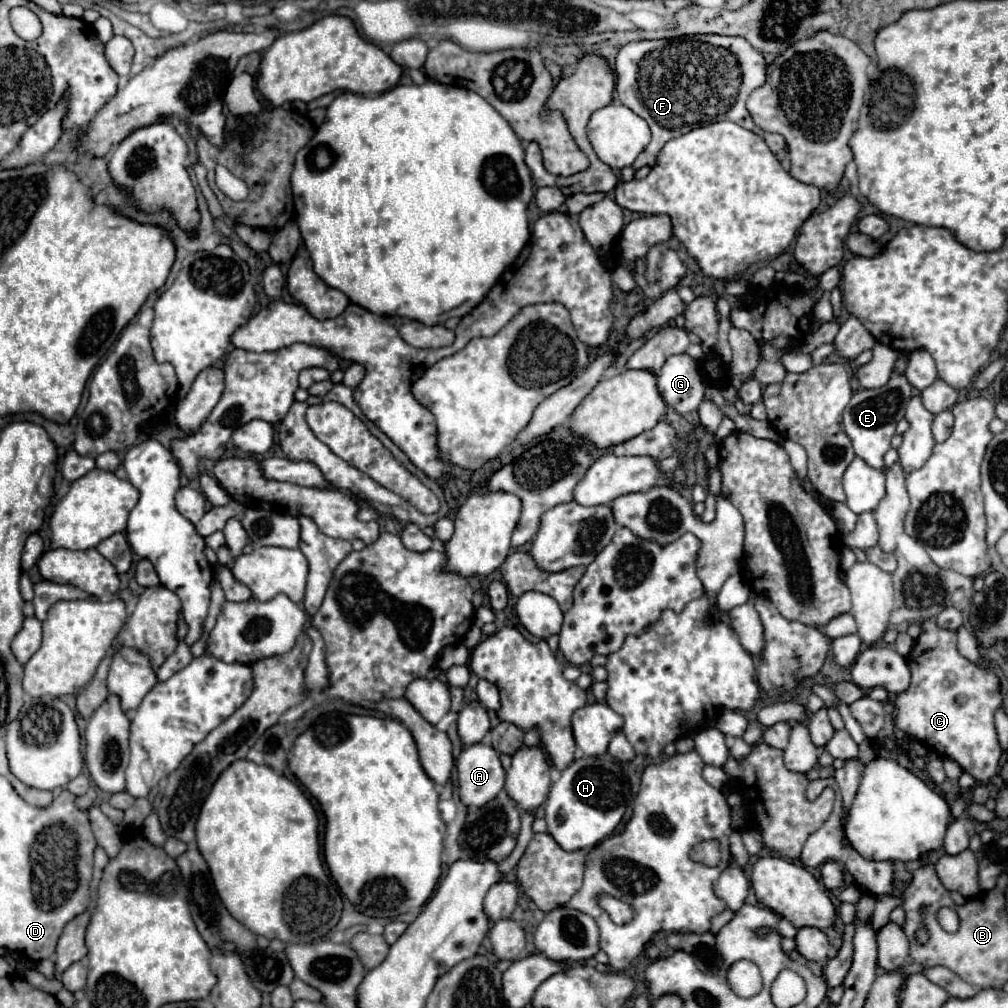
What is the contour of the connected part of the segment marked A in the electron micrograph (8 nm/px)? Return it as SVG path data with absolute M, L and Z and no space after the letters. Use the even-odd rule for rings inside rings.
M485 743L463 747L457 759L457 777L459 799L465 807L483 807L505 785L505 769L501 767L499 753Z

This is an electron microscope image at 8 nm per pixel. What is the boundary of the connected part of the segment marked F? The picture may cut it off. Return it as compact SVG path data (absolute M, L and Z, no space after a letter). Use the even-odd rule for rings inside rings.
M691 35L691 37L679 37L679 39L659 39L659 41L633 41L621 47L617 61L615 61L615 75L617 75L617 97L619 101L629 107L633 113L637 113L641 119L647 121L651 129L651 143L641 151L641 155L635 159L633 168L636 170L657 163L657 153L661 147L683 133L689 133L695 127L705 127L717 121L733 121L765 139L769 149L773 153L779 153L785 149L785 139L777 133L765 133L761 131L753 121L751 115L745 109L745 101L751 95L753 89L761 87L765 83L765 59L759 51L755 51L745 39L741 37L723 37L723 35Z

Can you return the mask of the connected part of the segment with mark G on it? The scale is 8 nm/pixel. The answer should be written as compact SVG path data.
M673 355L657 375L657 389L669 409L677 413L697 411L703 401L703 377L689 355Z

